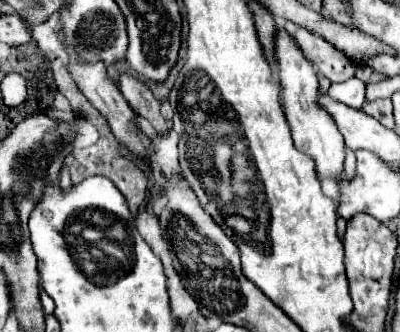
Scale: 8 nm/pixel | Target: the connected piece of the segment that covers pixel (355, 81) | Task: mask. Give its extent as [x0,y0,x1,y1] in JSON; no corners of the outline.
[327,78,365,110]

